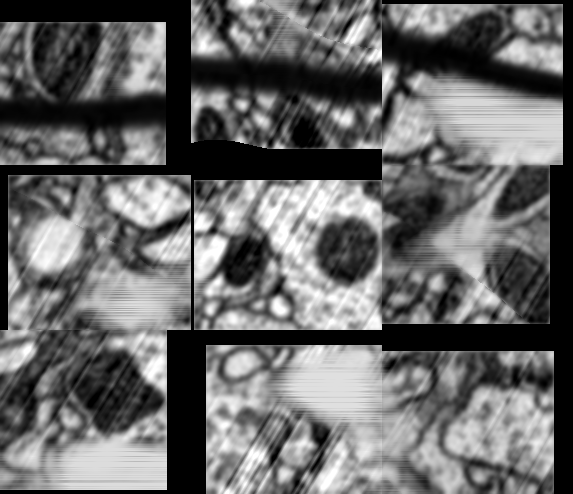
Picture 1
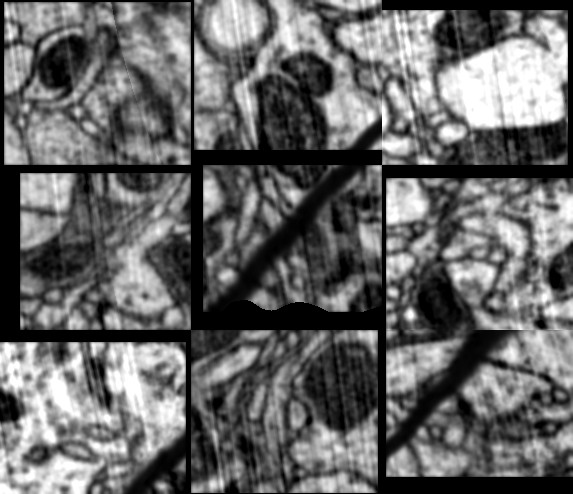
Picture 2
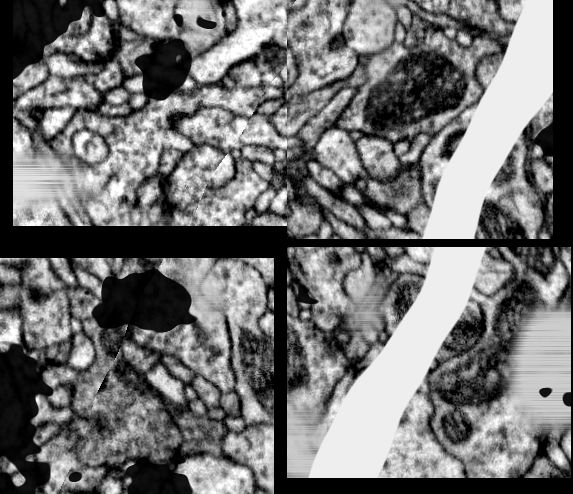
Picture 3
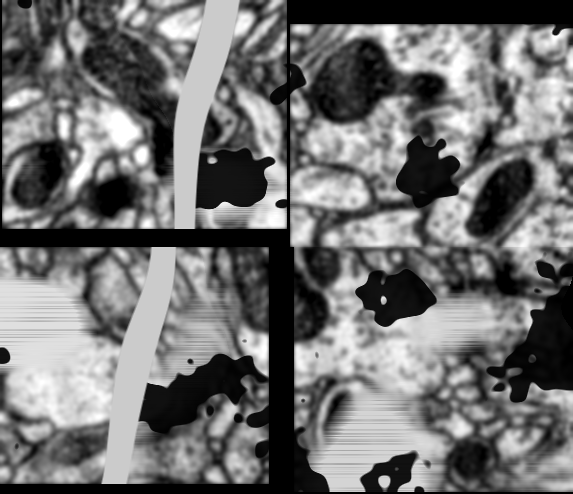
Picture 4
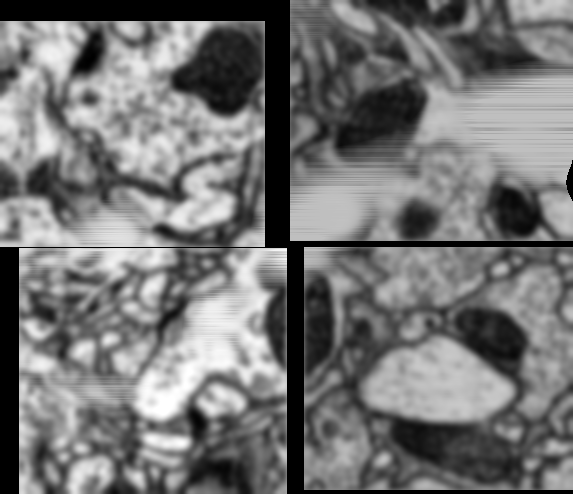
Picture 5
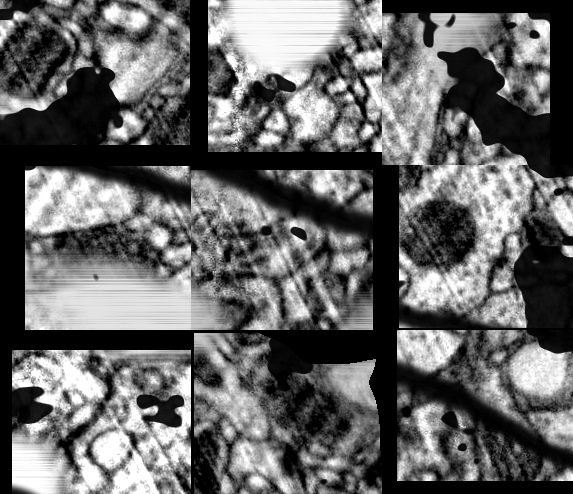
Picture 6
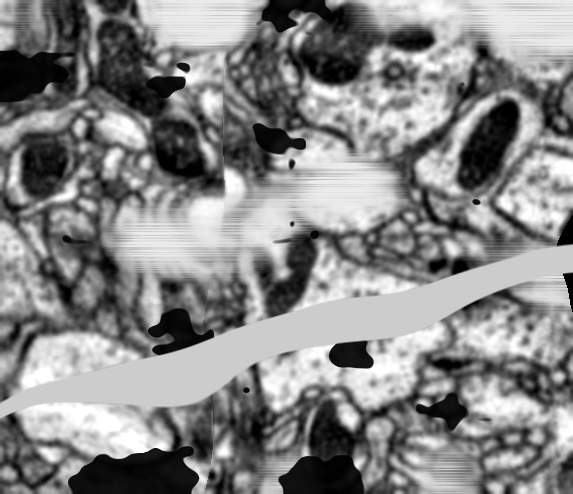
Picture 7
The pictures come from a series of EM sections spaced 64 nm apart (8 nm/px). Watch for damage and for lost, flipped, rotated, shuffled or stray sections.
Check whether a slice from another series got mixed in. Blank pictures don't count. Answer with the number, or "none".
3

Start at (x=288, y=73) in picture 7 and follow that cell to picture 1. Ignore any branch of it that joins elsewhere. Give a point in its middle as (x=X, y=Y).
(x=70, y=419)

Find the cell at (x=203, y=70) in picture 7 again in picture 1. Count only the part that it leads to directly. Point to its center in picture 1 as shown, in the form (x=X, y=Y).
(x=9, y=360)

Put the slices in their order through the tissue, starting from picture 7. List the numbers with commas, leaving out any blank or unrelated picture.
7, 4, 2, 5, 1, 6

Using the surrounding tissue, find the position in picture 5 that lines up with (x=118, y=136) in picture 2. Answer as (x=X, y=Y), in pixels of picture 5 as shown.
(x=474, y=279)

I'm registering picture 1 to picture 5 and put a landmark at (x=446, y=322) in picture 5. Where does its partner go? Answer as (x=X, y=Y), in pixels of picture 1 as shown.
(x=508, y=23)

